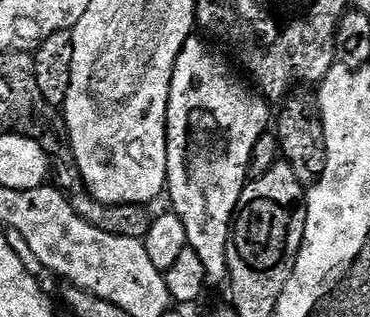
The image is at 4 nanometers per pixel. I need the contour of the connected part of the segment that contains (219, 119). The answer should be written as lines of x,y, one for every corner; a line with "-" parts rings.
199,36
190,38
181,48
173,68
167,105
166,193
171,194
170,209
179,217
181,224
185,224
189,249
197,252
201,264
205,264
208,283
215,284
228,281
227,243
231,241
231,223
239,197
249,181
249,152
253,152
253,144
257,144
257,140
268,133
273,122
273,110
264,95
252,89
246,81
243,83
227,67
226,60
214,54
202,40

